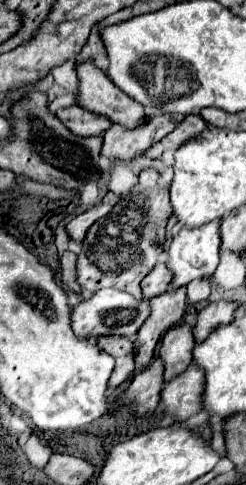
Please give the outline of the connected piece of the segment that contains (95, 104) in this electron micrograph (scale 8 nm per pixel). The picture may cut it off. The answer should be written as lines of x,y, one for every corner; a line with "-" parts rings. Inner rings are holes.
82,62
76,66
80,80
80,98
78,104
98,116
110,118
114,124
126,128
138,128
148,122
144,106
130,96
126,96
106,72
94,66
94,62

